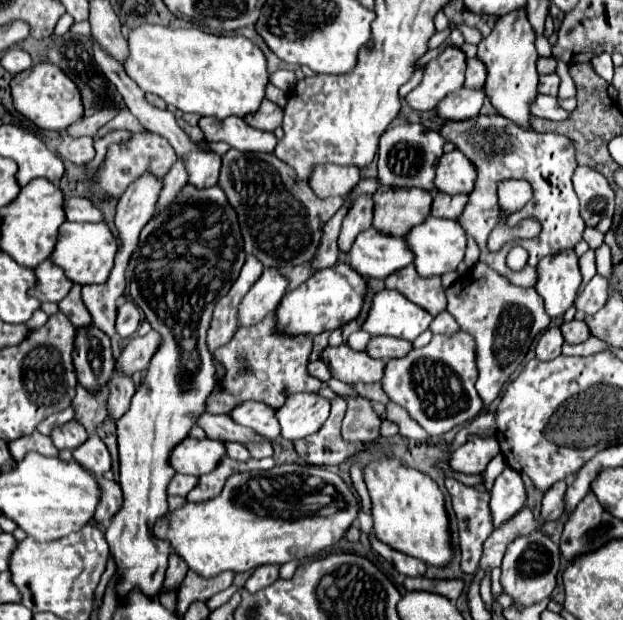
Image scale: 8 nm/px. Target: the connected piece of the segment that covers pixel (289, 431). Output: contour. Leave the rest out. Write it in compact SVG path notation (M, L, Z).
M320 393L288 395L286 403L276 411L282 437L288 441L302 439L322 429L330 413L330 401Z

